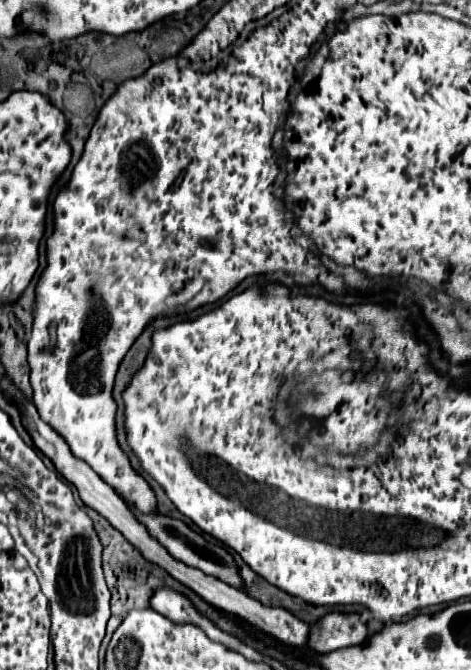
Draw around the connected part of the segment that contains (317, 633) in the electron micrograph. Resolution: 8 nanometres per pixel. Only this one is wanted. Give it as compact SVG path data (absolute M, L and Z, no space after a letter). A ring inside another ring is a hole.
M329 613L319 621L317 627L311 627L309 647L319 653L331 653L337 649L361 645L367 641L367 635L367 627L359 615Z

